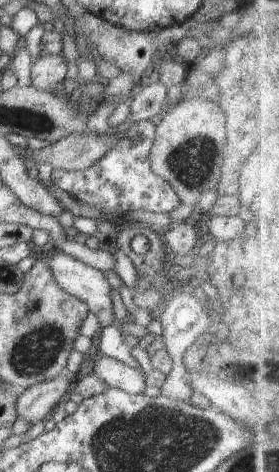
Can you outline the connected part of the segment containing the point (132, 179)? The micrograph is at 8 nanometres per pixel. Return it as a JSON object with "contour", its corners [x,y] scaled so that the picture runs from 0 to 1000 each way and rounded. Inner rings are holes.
{"contour":[[[559,252],[502,256],[498,261],[462,265],[452,269],[459,286],[441,294],[419,297],[419,303],[412,303],[384,328],[362,339],[351,339],[323,358],[240,364],[197,356],[183,367],[183,383],[197,388],[219,405],[251,409],[265,419],[297,430],[348,434],[373,451],[455,453],[484,445],[534,451],[609,451],[638,441],[652,428],[634,415],[634,409],[624,407],[620,396],[613,396],[591,379],[566,375],[545,362],[538,326],[559,294],[559,273]]]}

